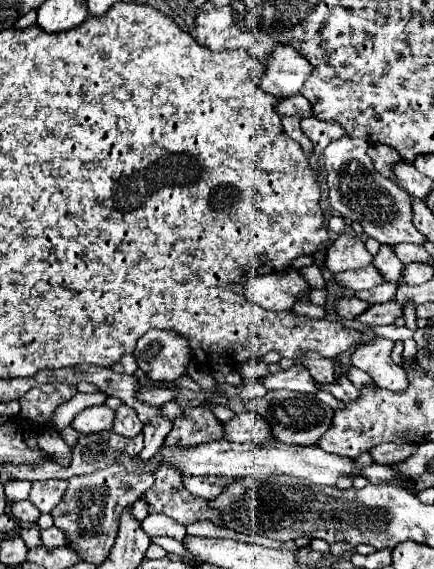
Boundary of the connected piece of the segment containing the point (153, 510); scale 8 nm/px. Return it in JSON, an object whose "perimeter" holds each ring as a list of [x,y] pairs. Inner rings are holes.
{"perimeter":[[[167,462],[157,466],[155,484],[143,494],[143,500],[147,502],[149,514],[165,514],[183,526],[197,520],[209,520],[219,528],[225,526],[221,514],[205,498],[193,496],[183,486],[183,472]]]}

